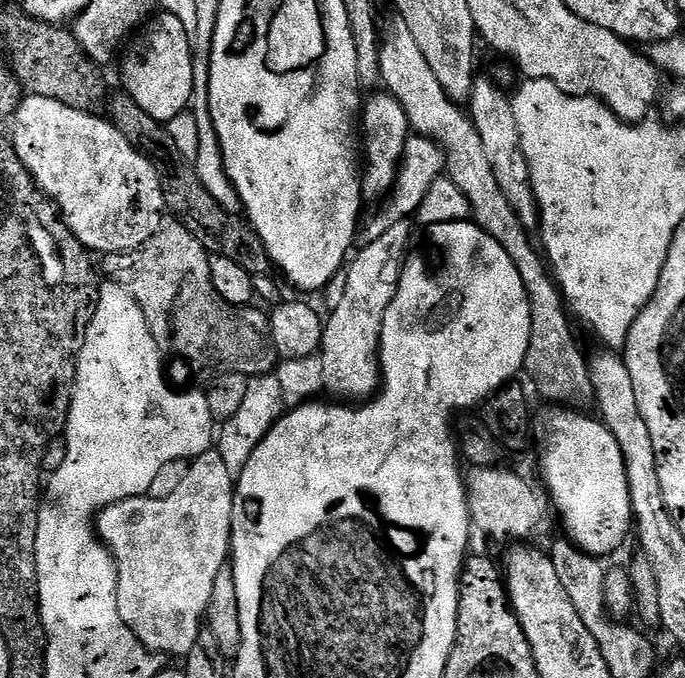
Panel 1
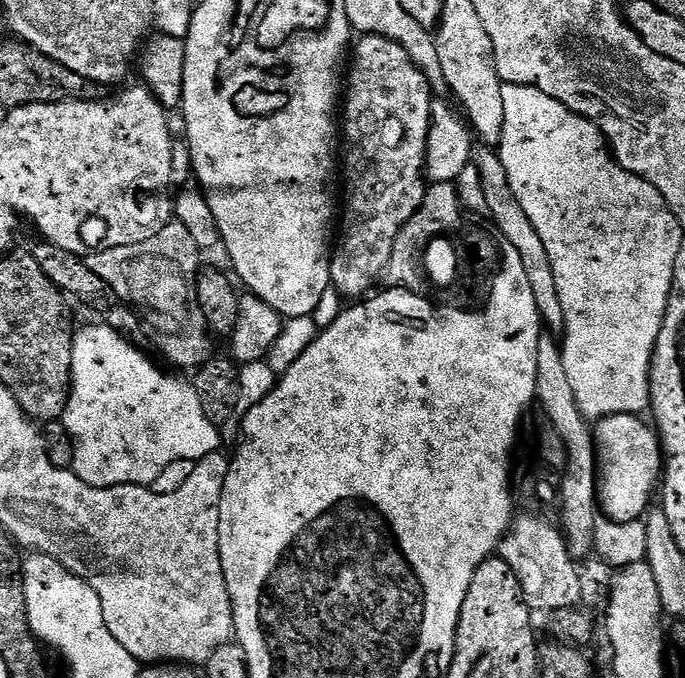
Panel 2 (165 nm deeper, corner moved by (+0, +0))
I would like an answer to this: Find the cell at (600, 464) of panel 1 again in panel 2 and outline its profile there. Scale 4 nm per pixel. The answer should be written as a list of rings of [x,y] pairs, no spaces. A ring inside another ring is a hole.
[[[623,412],[613,416],[601,416],[595,421],[594,447],[598,453],[598,504],[603,515],[614,522],[630,522],[641,519],[649,511],[652,491],[657,491],[662,476],[662,445],[660,437],[651,427],[640,421],[639,415]]]

